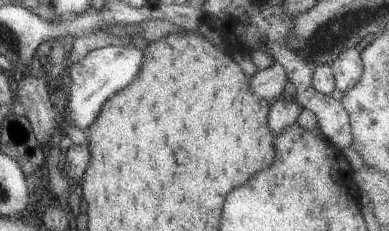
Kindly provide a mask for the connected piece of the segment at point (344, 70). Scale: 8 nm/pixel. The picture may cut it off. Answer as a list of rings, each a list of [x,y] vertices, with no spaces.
[[[347,48],[341,52],[335,57],[331,66],[336,88],[339,88],[341,92],[347,92],[349,88],[353,88],[353,85],[357,84],[364,75],[361,55],[355,48]]]

